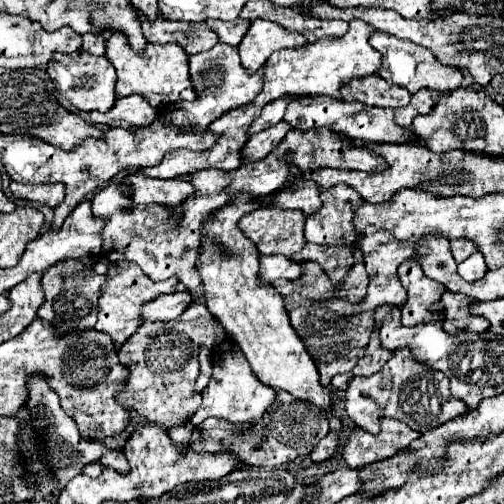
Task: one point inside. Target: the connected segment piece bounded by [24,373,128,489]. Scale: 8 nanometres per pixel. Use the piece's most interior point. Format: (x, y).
(64, 453)

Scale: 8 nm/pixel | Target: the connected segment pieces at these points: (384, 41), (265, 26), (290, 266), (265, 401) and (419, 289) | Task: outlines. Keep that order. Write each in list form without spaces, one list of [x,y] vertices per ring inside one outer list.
[[[378,31],[370,39],[370,45],[382,53],[382,69],[378,69],[378,75],[394,85],[406,87],[410,93],[416,93],[422,87],[428,87],[434,91],[454,91],[454,89],[462,87],[462,83],[464,83],[464,73],[458,67],[442,65],[428,49],[414,45],[406,39],[398,39],[394,35]]]
[[[252,21],[248,33],[238,45],[238,53],[242,59],[242,65],[254,73],[260,65],[266,63],[266,59],[280,49],[292,49],[302,47],[308,41],[294,31],[284,29],[282,25],[276,25],[272,21]]]
[[[262,255],[260,257],[260,271],[258,271],[258,281],[262,283],[272,283],[274,279],[298,279],[302,275],[300,265],[294,263],[288,257],[282,255]]]
[[[230,339],[222,341],[222,345],[212,349],[212,359],[214,359],[214,373],[210,377],[210,383],[202,391],[202,405],[198,407],[198,411],[194,413],[194,419],[190,419],[190,423],[196,427],[208,417],[220,417],[220,419],[228,419],[232,423],[260,419],[264,415],[264,411],[274,403],[276,391],[270,389],[268,385],[260,383],[254,377],[246,357]]]
[[[414,257],[406,259],[398,267],[398,279],[408,293],[404,305],[400,307],[402,325],[412,327],[412,325],[434,321],[440,317],[440,311],[434,311],[432,307],[440,303],[444,295],[444,287],[432,281],[430,277],[426,277]]]

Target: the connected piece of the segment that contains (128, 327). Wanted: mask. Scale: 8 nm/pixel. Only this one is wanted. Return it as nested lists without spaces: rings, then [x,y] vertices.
[[[130,261],[112,263],[106,277],[108,277],[108,281],[102,287],[102,297],[98,301],[98,323],[94,329],[108,333],[112,337],[114,345],[120,349],[120,345],[140,327],[140,305],[156,299],[162,293],[174,293],[178,279],[170,277],[166,281],[156,283],[146,273],[142,273],[142,269],[138,269],[138,265],[132,265]]]

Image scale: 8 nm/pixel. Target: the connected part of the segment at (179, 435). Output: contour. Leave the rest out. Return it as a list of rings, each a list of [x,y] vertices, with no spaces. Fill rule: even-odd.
[[[184,423],[184,425],[174,427],[174,429],[168,431],[168,435],[172,437],[172,441],[178,447],[182,447],[182,449],[188,449],[188,445],[190,445],[190,433],[192,433],[192,425],[190,423]]]

